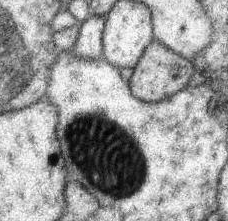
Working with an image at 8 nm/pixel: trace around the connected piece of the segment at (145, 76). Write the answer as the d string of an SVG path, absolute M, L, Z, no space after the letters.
M158 41L147 45L138 63L133 67L133 74L129 79L131 92L143 102L158 102L180 91L195 69L193 63L180 54L175 54Z

